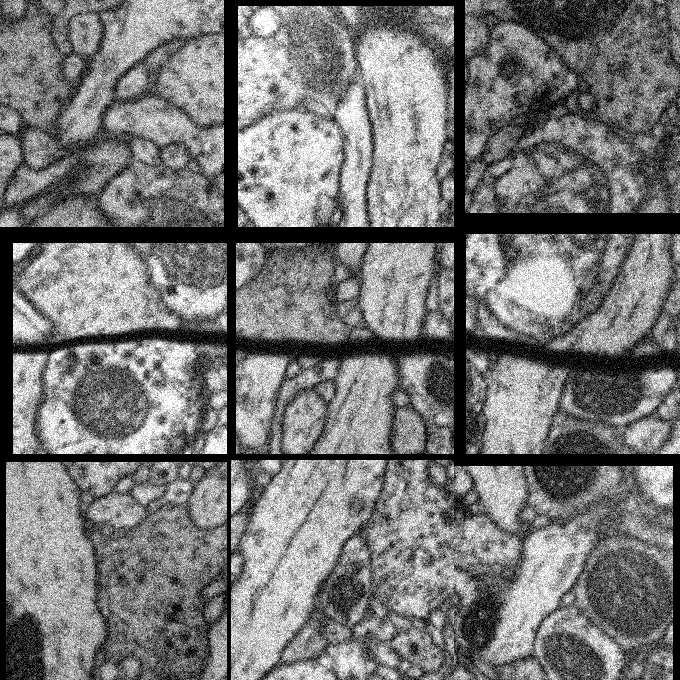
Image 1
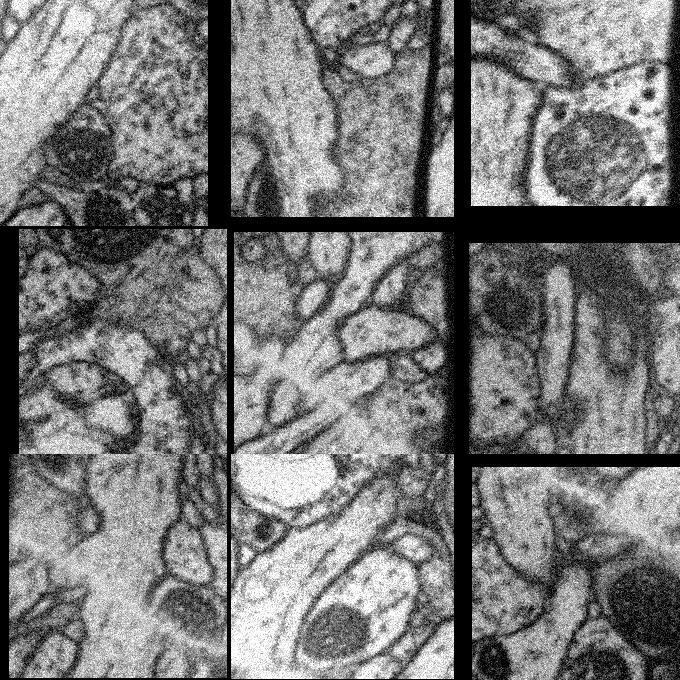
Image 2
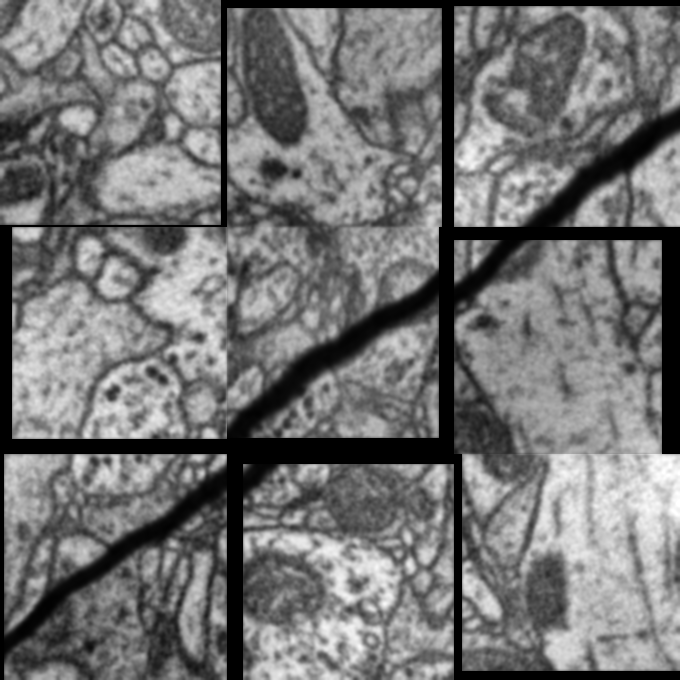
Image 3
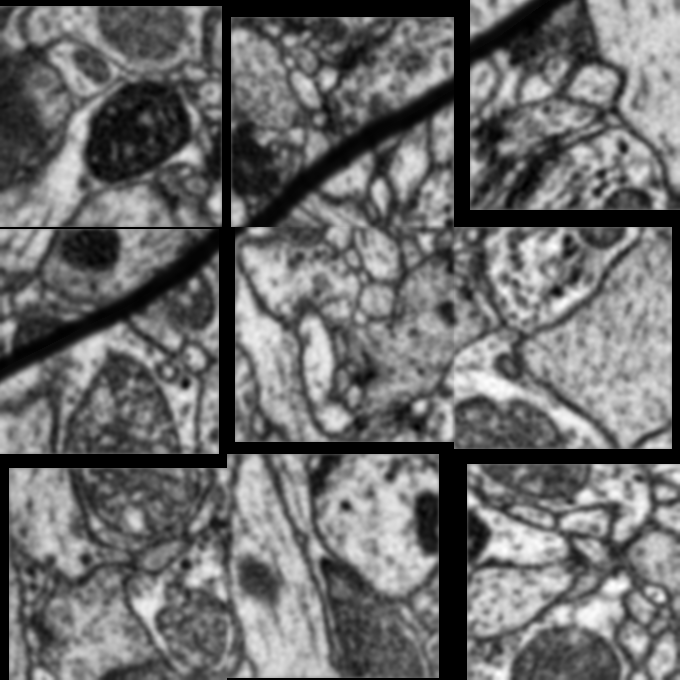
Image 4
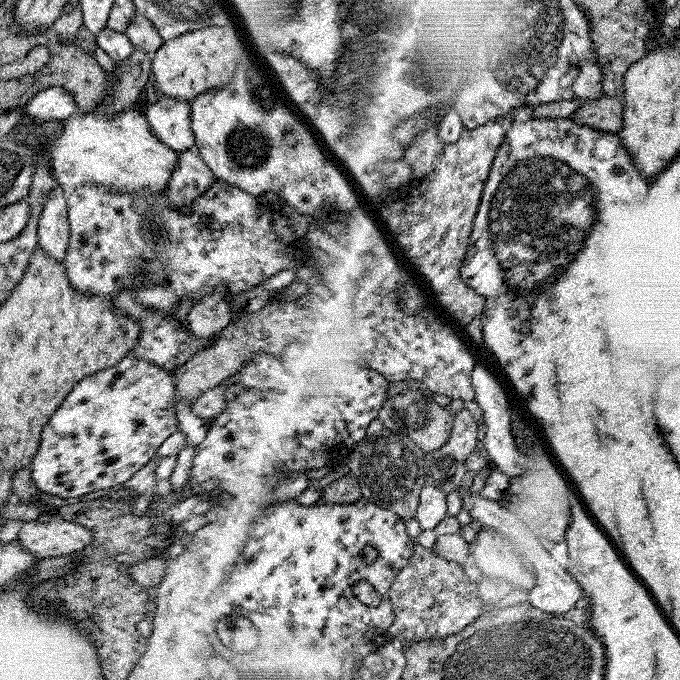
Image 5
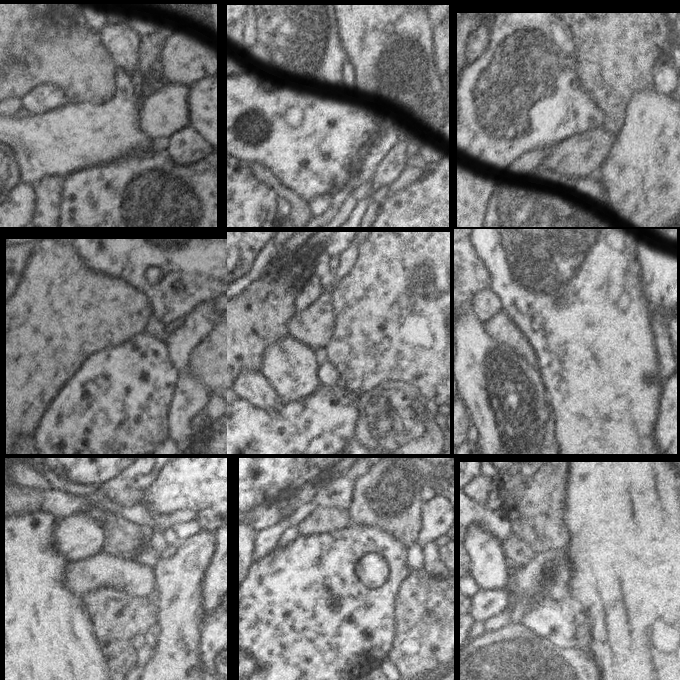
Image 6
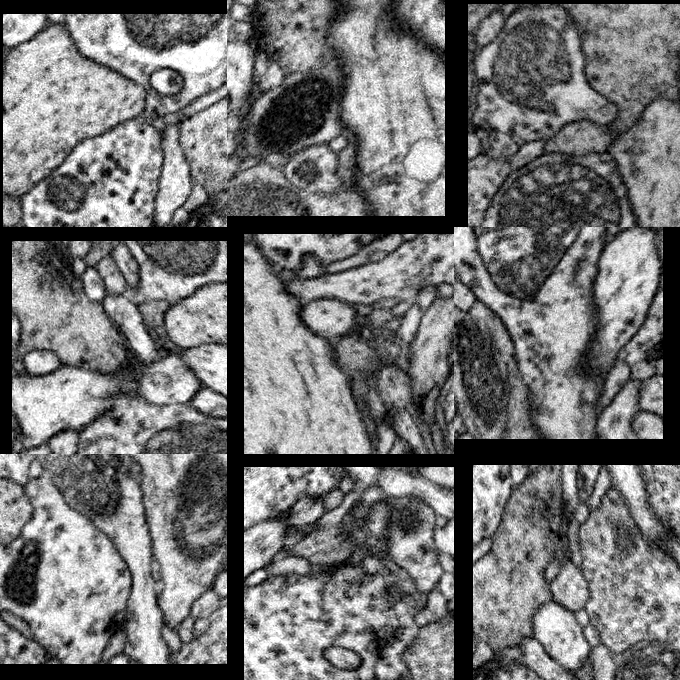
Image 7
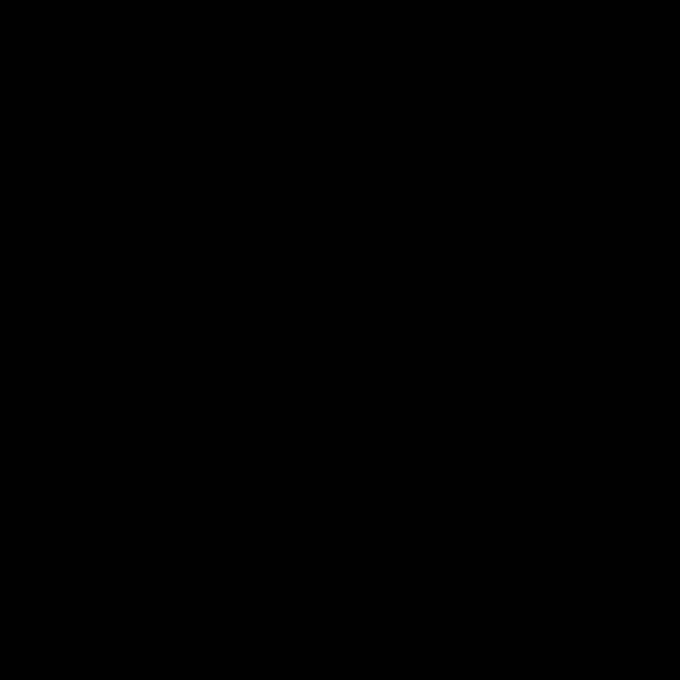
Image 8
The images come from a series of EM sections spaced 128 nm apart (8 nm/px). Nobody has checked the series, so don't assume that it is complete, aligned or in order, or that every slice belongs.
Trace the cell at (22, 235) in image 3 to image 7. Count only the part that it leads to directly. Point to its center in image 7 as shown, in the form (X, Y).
(25, 18)

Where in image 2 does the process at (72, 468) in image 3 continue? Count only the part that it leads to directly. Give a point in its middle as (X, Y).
(616, 151)

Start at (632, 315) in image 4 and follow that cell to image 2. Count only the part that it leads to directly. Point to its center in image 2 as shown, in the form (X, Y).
(597, 4)

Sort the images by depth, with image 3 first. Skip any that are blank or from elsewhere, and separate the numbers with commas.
3, 5, 6, 7, 4, 1, 2

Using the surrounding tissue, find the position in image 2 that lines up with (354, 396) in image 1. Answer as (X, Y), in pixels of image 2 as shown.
(116, 633)

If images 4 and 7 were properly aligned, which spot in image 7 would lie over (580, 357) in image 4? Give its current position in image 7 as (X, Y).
(92, 97)

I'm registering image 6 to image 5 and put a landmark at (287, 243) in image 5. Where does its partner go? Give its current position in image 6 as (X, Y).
(277, 213)

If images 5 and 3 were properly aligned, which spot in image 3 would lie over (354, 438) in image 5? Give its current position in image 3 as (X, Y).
(319, 474)

